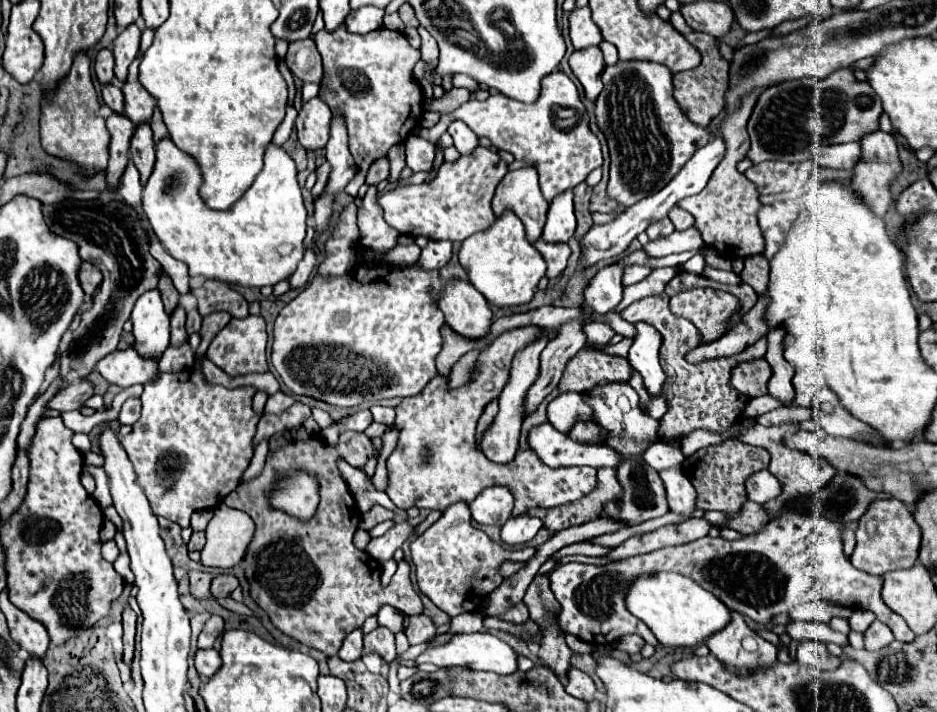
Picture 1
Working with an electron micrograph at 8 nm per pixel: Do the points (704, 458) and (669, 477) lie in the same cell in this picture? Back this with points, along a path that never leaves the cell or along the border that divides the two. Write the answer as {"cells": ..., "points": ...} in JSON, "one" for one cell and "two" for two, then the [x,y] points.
{"cells":"two","points":[[682,466],[682,470],[685,474],[685,477],[687,477],[687,479],[691,482],[692,488],[695,488],[696,491],[696,510]]}

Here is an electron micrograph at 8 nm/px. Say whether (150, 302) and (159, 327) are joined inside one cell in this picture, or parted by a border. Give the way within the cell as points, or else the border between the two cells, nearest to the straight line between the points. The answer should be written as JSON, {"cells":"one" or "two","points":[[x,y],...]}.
{"cells":"one","points":[[155,315]]}

